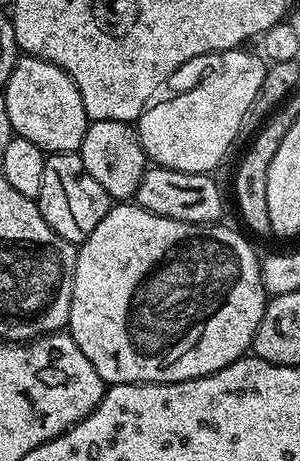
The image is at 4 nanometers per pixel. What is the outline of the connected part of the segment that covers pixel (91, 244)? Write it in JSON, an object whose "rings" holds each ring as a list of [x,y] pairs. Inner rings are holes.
{"rings":[[[135,202],[117,203],[106,214],[106,218],[102,218],[102,222],[98,222],[98,226],[94,226],[92,233],[85,238],[83,244],[79,245],[76,254],[76,269],[72,279],[72,301],[66,331],[74,338],[78,350],[82,350],[82,354],[86,354],[86,358],[90,358],[90,366],[94,366],[94,370],[98,370],[105,385],[186,382],[194,378],[209,376],[230,366],[251,349],[252,339],[258,330],[258,322],[262,322],[266,293],[260,277],[261,257],[256,256],[255,250],[252,249],[251,242],[253,243],[253,241],[243,231],[240,232],[227,228],[224,222],[214,224],[178,222],[174,218],[154,214]]]}

